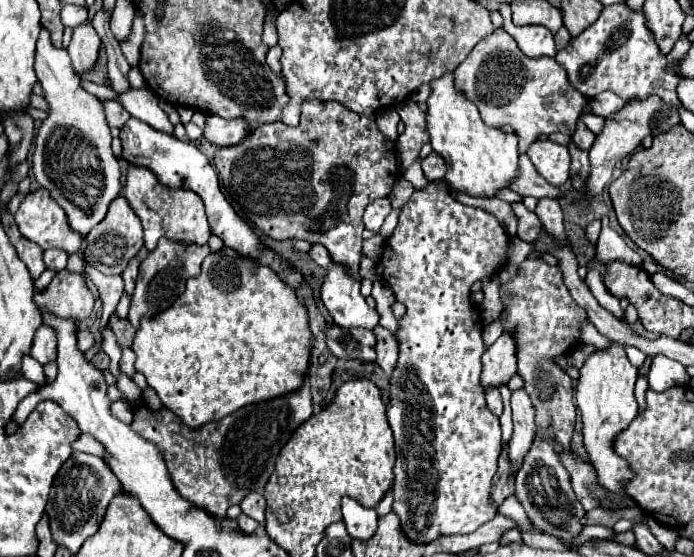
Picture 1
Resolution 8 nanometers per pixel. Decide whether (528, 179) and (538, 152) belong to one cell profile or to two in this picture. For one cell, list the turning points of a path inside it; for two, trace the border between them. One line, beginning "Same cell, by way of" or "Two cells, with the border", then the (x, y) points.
Two cells, with the border (526, 153), (529, 156), (531, 163), (535, 166), (536, 172), (539, 173), (541, 177), (544, 177), (544, 180), (547, 180), (548, 184), (560, 187)

